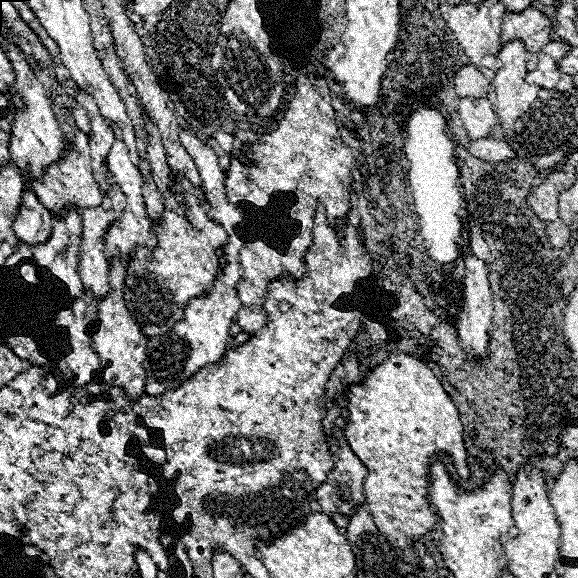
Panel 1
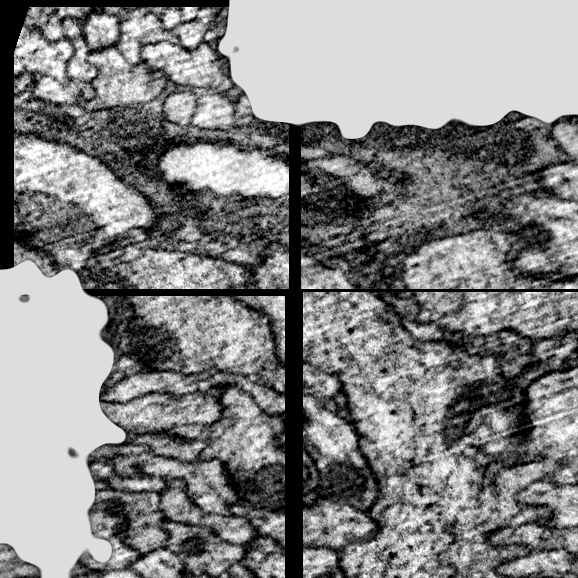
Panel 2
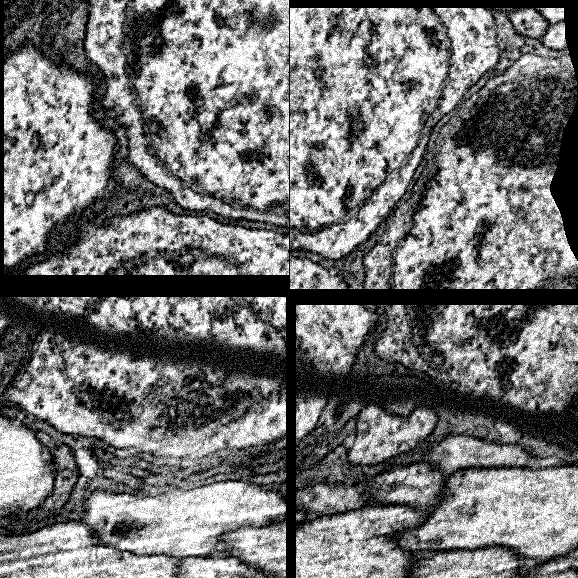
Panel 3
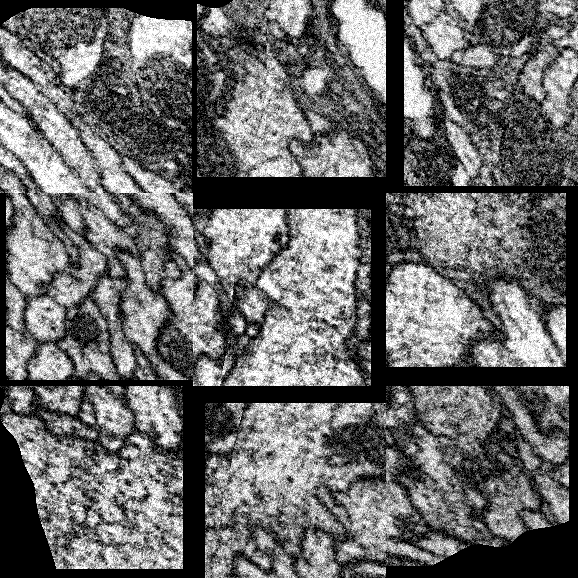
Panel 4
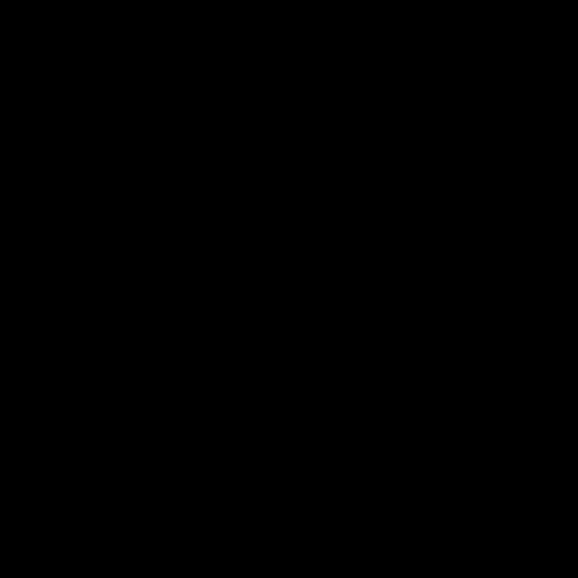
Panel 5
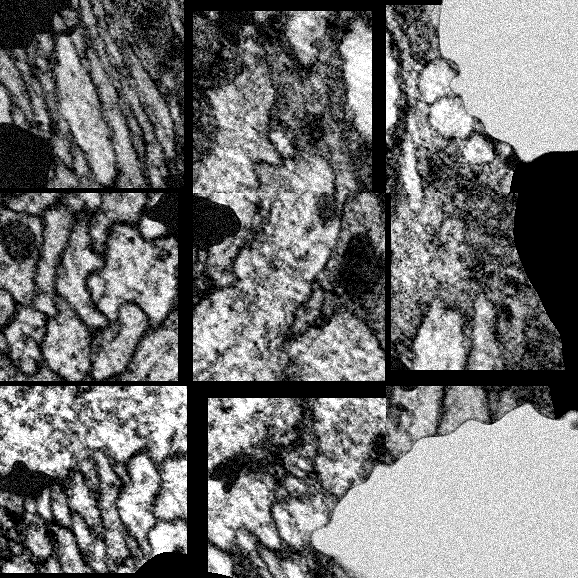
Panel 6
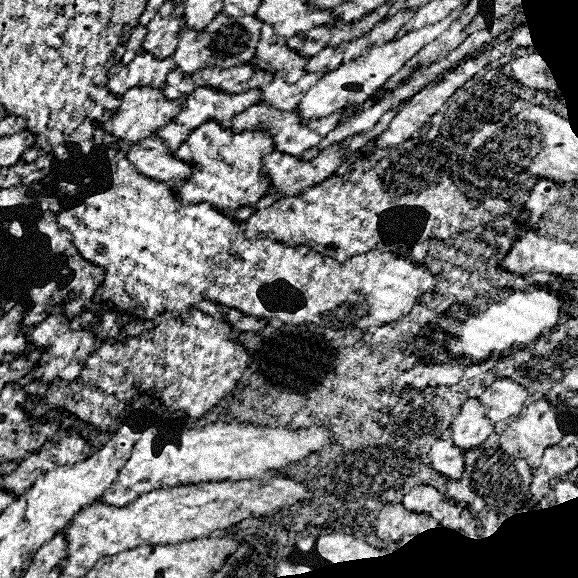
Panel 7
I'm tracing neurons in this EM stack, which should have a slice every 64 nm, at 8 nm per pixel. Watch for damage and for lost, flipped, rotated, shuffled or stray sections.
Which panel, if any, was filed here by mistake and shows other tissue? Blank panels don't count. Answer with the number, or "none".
3

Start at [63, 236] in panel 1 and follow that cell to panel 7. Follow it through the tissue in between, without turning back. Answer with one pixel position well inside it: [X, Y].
[226, 43]

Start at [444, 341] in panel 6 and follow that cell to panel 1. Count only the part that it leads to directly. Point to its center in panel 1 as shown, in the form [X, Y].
[474, 523]

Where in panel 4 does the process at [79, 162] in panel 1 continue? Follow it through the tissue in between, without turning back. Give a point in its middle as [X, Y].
[67, 287]

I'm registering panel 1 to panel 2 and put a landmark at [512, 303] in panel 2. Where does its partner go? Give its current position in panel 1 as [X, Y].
[389, 465]

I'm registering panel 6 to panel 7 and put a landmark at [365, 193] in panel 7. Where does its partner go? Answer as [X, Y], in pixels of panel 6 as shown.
[203, 170]

